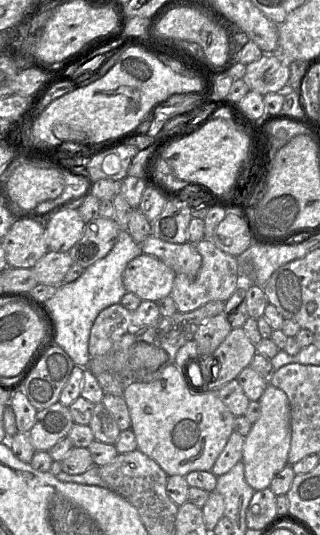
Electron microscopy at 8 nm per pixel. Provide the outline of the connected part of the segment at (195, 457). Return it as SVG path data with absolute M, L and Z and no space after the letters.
M175 364L167 366L154 381L124 383L123 398L129 409L130 429L135 434L137 449L153 459L168 476L211 471L234 431L235 420L217 391L191 387Z

